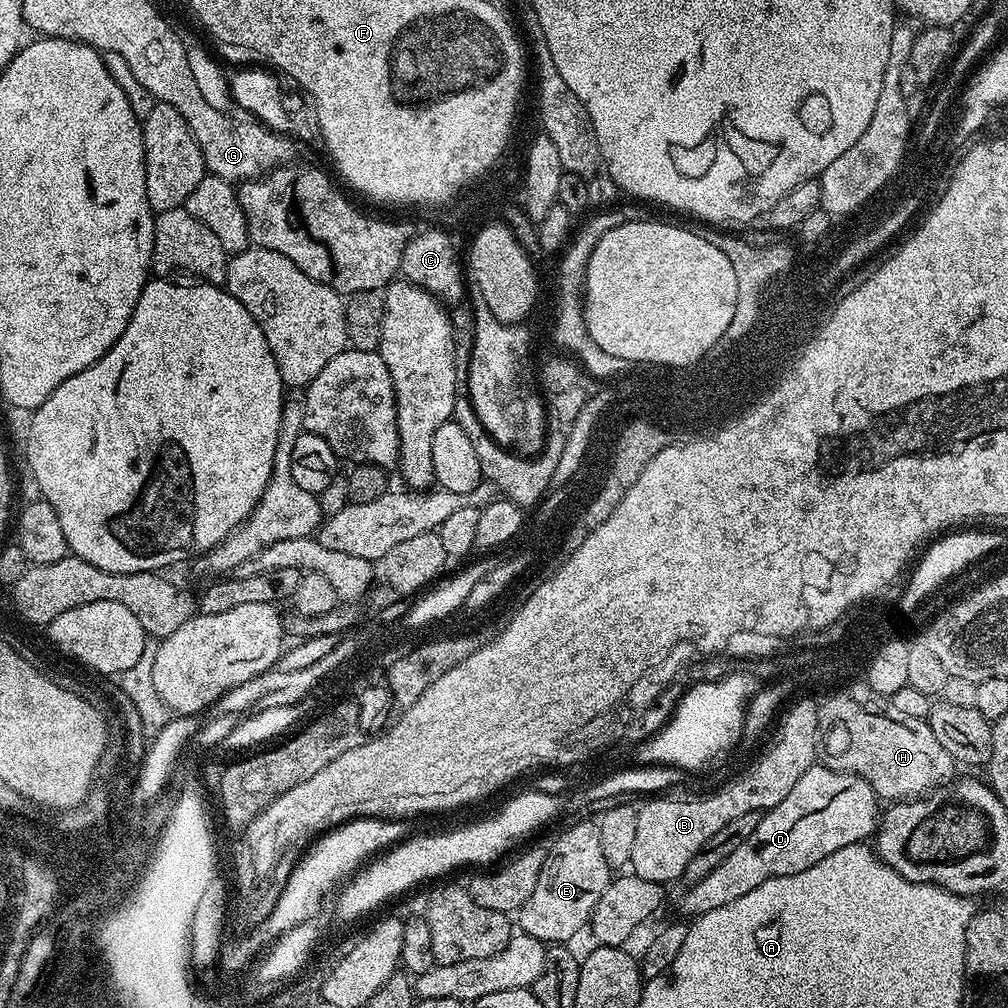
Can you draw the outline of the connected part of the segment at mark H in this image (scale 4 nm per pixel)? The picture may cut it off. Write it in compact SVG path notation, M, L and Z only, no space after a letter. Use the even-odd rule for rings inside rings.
M895 715L891 716L890 722L868 718L868 722L842 722L842 724L846 726L848 734L846 736L842 732L832 734L832 740L826 748L826 756L830 762L824 763L823 767L838 770L840 766L840 772L856 768L852 770L852 774L865 780L876 791L881 801L907 802L913 798L923 797L953 779L953 758L950 754L946 754L946 750L942 750L942 742L934 738L934 730L930 730L927 719L916 723L914 734L908 727L908 721Z

